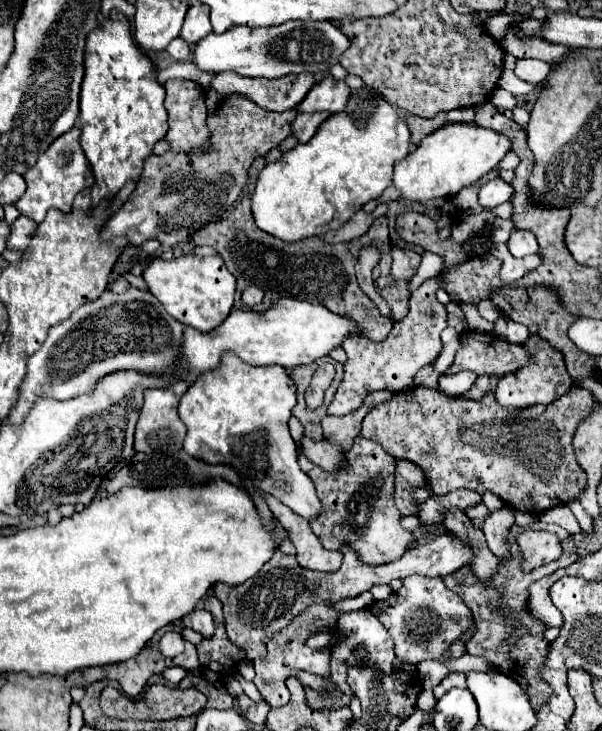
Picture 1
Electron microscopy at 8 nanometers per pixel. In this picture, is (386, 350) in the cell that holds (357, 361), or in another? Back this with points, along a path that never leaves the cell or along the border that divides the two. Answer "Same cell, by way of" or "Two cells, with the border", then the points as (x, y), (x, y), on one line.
Same cell, by way of (374, 357)

